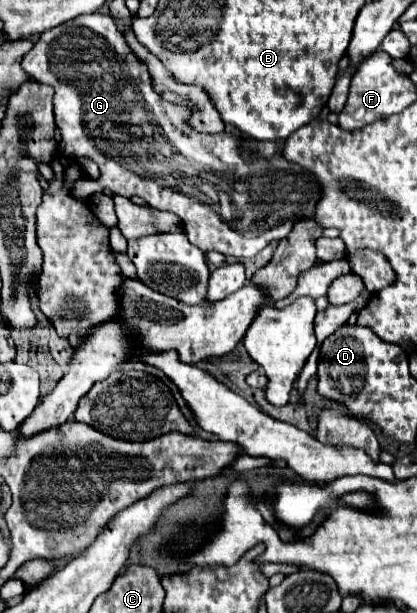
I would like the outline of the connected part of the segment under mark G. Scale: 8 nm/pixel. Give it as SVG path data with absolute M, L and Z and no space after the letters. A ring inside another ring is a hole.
M77 16L77 28L73 28L71 20L43 32L31 52L23 56L23 70L33 80L55 88L55 124L63 134L59 150L73 160L87 156L99 166L101 176L97 180L80 183L79 179L75 183L74 197L88 198L105 190L125 198L139 196L149 206L175 214L189 240L203 252L215 250L237 260L255 256L269 242L285 238L293 230L293 224L313 216L317 200L321 200L321 186L311 172L305 172L305 168L285 160L281 154L271 160L253 154L243 156L241 140L245 136L235 128L221 134L197 132L189 124L189 108L169 104L153 90L147 66L131 52L121 36L111 16L103 16L103 22L101 16Z

